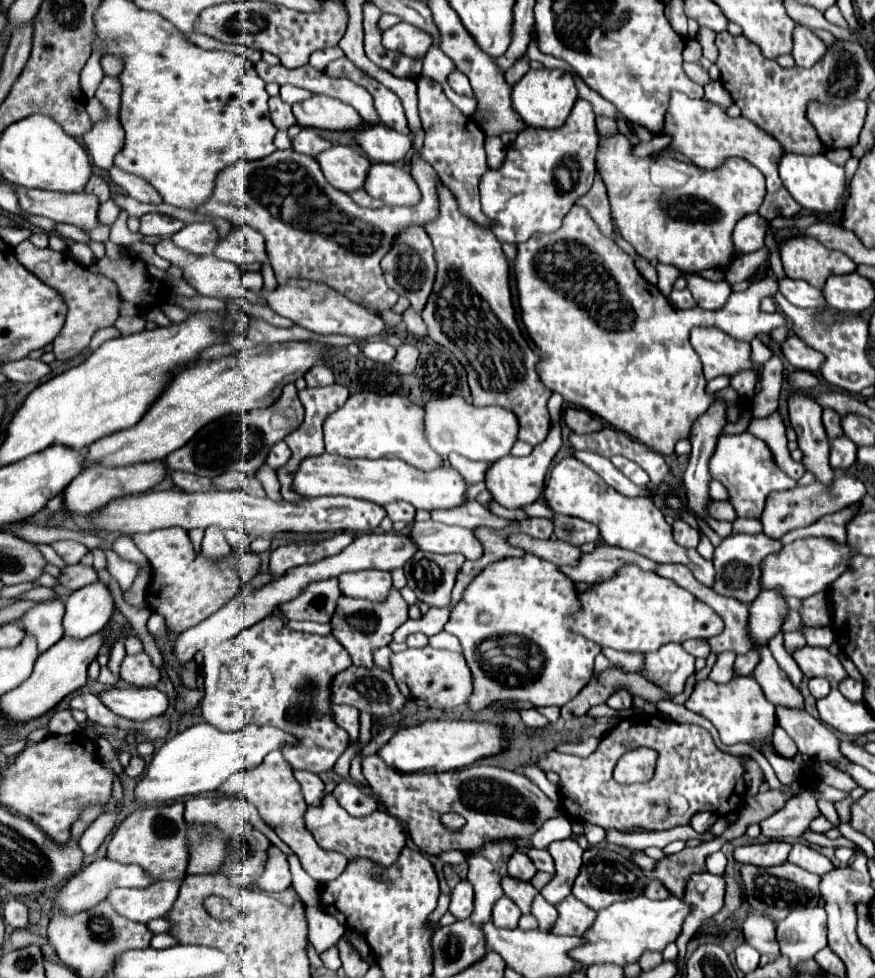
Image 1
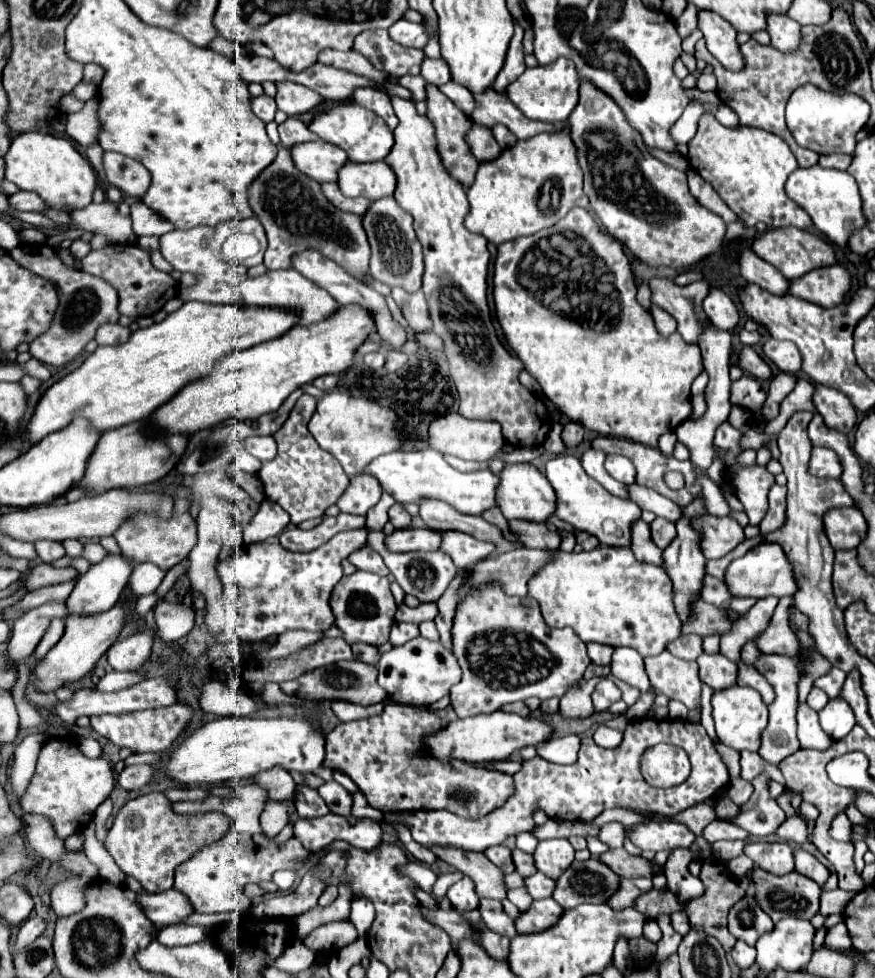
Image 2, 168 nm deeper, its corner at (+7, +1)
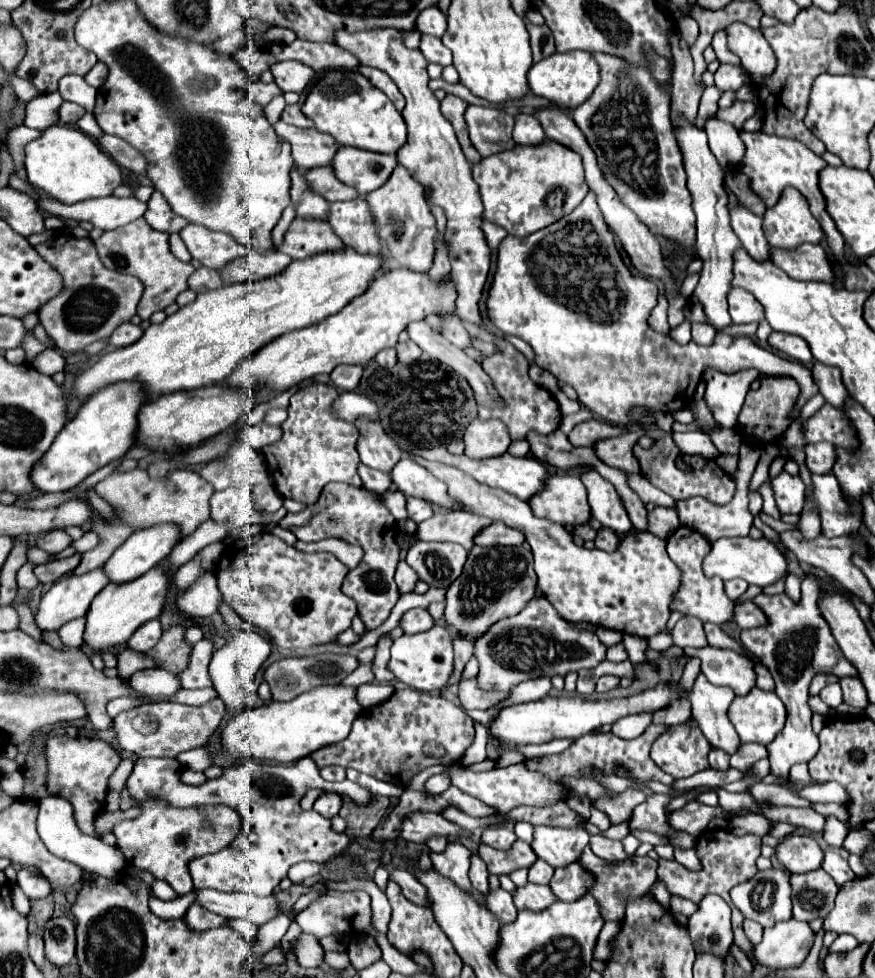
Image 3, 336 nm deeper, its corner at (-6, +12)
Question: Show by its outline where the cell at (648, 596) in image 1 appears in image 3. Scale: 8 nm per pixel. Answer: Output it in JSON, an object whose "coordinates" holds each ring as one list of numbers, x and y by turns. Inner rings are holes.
{"coordinates":[[413,456,413,460,447,484,449,496,459,502,461,510,499,520,527,536,535,558,535,574,539,578,537,586,543,590,545,598,553,604,561,618,569,622,589,622,599,628,641,638,651,638,659,632,665,632,665,624,671,616,669,604,681,584,681,572,675,564,671,564,671,558,665,550,665,540,651,532,635,532,625,536,619,550,613,554,599,548,587,550,585,546,577,546,573,542,573,536,565,526,547,518,537,518,527,502,517,500,503,490,479,484,475,478,459,472,455,466,419,460,419,456]]}

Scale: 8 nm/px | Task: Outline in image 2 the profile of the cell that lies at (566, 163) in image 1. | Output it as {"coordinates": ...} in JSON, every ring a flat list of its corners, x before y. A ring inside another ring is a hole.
{"coordinates":[[558,127,552,133,534,135,530,139,518,139,516,145,504,149,498,159,480,163,466,195,470,201,466,227,472,233,484,235,494,245,552,227,564,219,572,207,588,207,588,199,582,191,578,149,570,139,568,127]]}

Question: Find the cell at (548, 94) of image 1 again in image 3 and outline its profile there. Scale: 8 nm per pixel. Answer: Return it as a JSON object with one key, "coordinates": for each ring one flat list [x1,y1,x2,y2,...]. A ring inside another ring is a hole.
{"coordinates":[[573,50,573,52,567,52,567,54,555,52,555,54,539,60,537,64,533,64,529,68,527,80,529,80,529,88,535,96,547,98,551,104,573,110,593,94,601,76,599,76,599,66,597,66,595,58,591,56,591,52]]}

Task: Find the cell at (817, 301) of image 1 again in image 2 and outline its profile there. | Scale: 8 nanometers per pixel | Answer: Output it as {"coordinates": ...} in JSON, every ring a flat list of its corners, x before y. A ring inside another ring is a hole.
{"coordinates":[[740,249,740,273,748,283,756,283,774,295,788,295,790,291,792,281,764,259,758,259,750,249]]}

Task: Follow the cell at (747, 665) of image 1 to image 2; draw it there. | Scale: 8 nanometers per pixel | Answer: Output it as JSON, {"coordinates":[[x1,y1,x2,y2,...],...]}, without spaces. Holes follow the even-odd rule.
{"coordinates":[[702,653,696,663,700,667,700,679,704,683,708,683,714,691,726,689,726,687,736,683,734,679,738,677,738,665,734,665,724,655,706,655,706,653]]}

